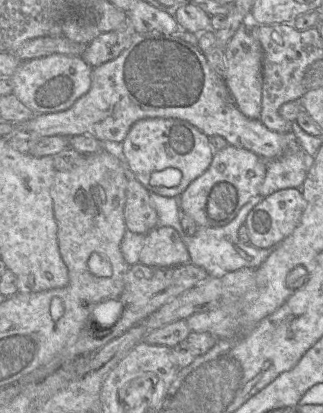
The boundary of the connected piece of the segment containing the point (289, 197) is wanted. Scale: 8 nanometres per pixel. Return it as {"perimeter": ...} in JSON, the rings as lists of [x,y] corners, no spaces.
{"perimeter":[[[299,188],[281,189],[265,197],[245,219],[249,244],[262,249],[276,247],[296,228],[304,209]]]}

